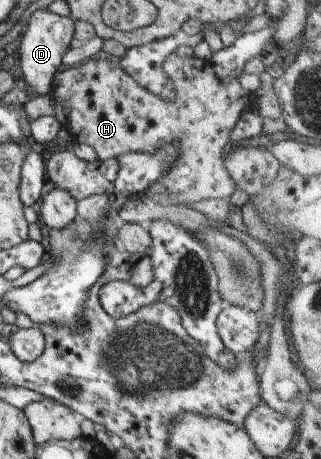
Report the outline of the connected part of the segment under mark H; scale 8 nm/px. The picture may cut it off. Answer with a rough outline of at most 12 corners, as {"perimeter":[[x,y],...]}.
{"perimeter":[[109,60],[55,75],[74,141],[99,159],[180,144],[143,196],[229,199],[225,147],[257,107],[210,60],[163,62],[163,99]]}

